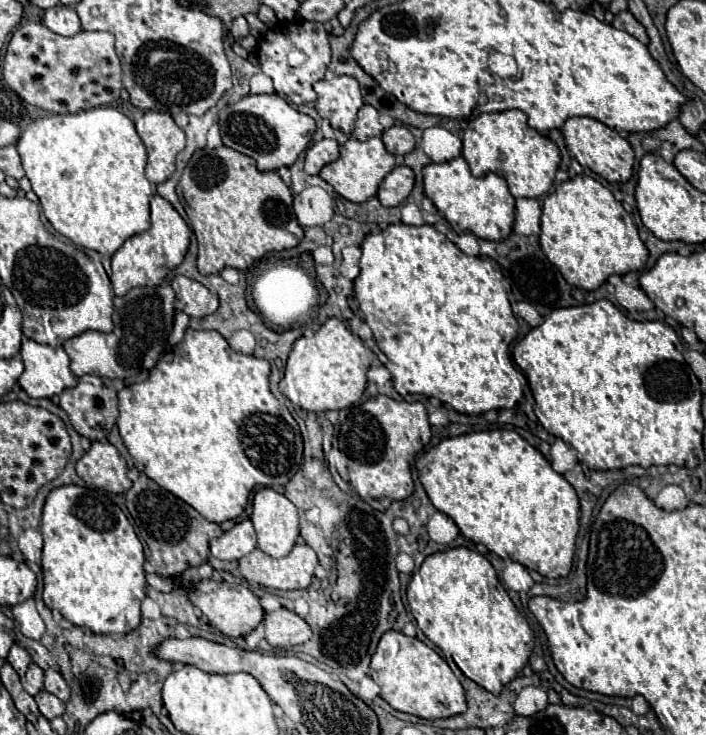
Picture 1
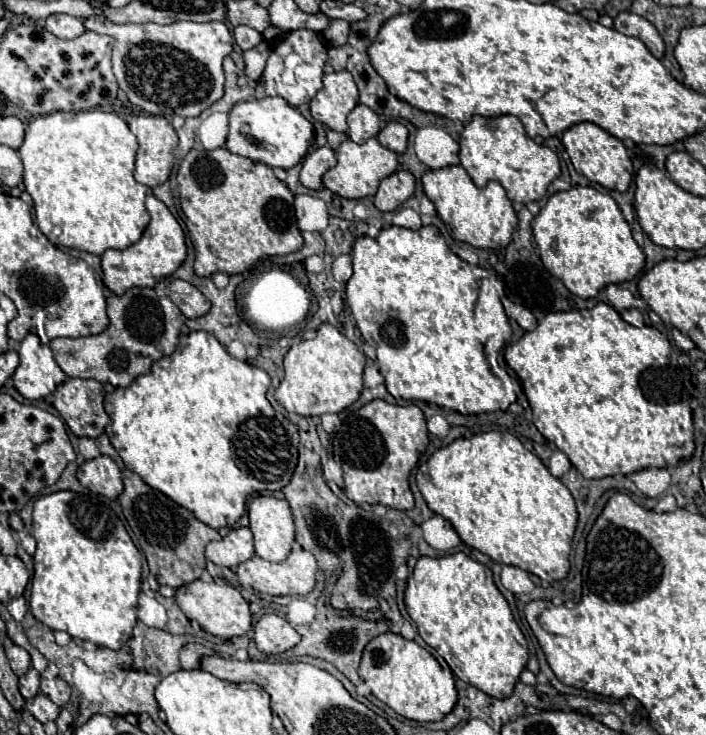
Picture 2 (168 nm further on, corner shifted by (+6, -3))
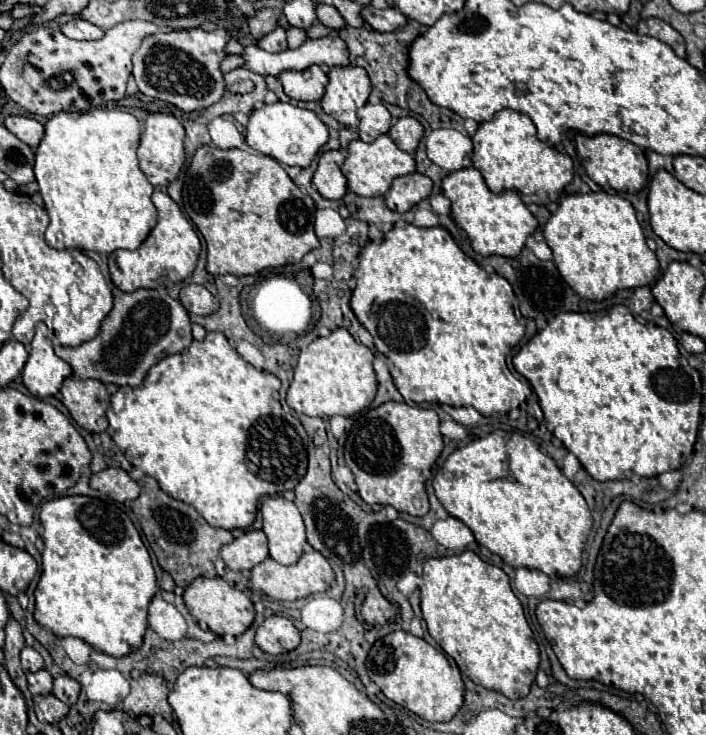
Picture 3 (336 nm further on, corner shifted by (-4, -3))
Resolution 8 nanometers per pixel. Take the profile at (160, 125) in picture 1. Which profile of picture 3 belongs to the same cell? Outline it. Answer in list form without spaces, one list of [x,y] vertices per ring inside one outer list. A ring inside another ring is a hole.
[[[149,114],[147,116],[137,156],[139,156],[141,172],[147,176],[147,180],[153,186],[167,186],[169,182],[177,178],[185,160],[183,140],[185,140],[185,128],[173,114]]]

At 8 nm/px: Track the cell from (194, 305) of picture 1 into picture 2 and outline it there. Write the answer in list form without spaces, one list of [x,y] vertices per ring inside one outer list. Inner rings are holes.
[[[173,280],[169,284],[169,298],[183,312],[185,318],[199,318],[211,308],[211,302],[193,284],[185,280]]]

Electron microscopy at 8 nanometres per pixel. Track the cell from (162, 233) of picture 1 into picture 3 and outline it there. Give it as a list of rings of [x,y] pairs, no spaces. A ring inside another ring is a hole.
[[[159,190],[153,192],[153,204],[159,212],[159,222],[151,230],[147,240],[133,252],[115,250],[113,254],[109,254],[111,280],[123,292],[135,292],[137,288],[159,288],[169,282],[181,282],[191,276],[197,264],[201,242],[179,206],[169,198],[169,194]]]

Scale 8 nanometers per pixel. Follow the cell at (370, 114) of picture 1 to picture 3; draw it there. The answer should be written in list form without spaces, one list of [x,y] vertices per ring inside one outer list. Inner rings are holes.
[[[365,104],[359,112],[359,138],[363,142],[373,142],[391,128],[391,114],[383,104]]]

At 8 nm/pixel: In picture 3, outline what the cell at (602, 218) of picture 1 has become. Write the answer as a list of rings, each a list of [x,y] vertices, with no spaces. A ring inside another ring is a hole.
[[[569,194],[559,202],[557,212],[543,228],[547,246],[553,250],[553,260],[571,286],[585,300],[603,300],[623,288],[639,288],[653,284],[659,274],[659,260],[645,244],[645,234],[637,222],[635,208],[629,200],[607,194]]]

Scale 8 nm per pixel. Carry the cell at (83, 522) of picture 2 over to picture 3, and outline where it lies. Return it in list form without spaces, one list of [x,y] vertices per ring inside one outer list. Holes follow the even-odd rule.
[[[63,496],[63,498],[55,498],[55,500],[49,500],[41,506],[41,526],[43,526],[43,542],[45,542],[45,548],[41,552],[43,556],[43,574],[41,574],[41,580],[37,584],[37,590],[35,590],[35,611],[34,618],[45,628],[49,628],[55,636],[59,638],[65,638],[65,636],[75,636],[75,638],[81,638],[85,640],[89,646],[93,648],[99,648],[101,652],[109,654],[109,656],[127,656],[131,652],[135,652],[141,642],[143,642],[143,634],[147,630],[147,606],[151,602],[151,598],[155,596],[157,592],[157,582],[155,582],[155,570],[153,570],[153,564],[151,564],[151,556],[145,548],[145,544],[141,542],[141,536],[135,528],[135,524],[131,522],[131,518],[111,500],[99,500],[99,498],[91,498],[91,496]]]

